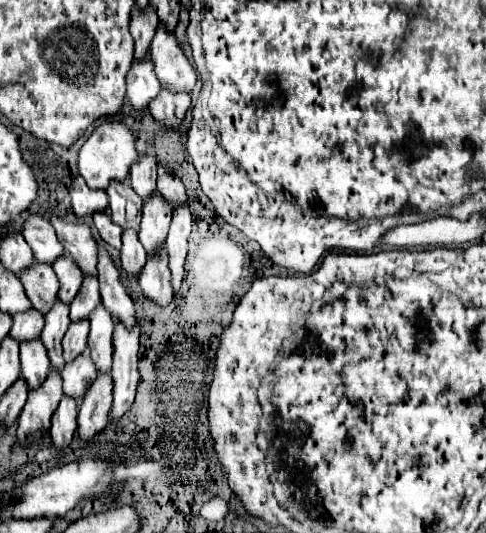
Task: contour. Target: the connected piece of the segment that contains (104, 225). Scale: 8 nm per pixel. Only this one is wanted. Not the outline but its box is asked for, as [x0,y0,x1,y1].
[94,211,122,249]

